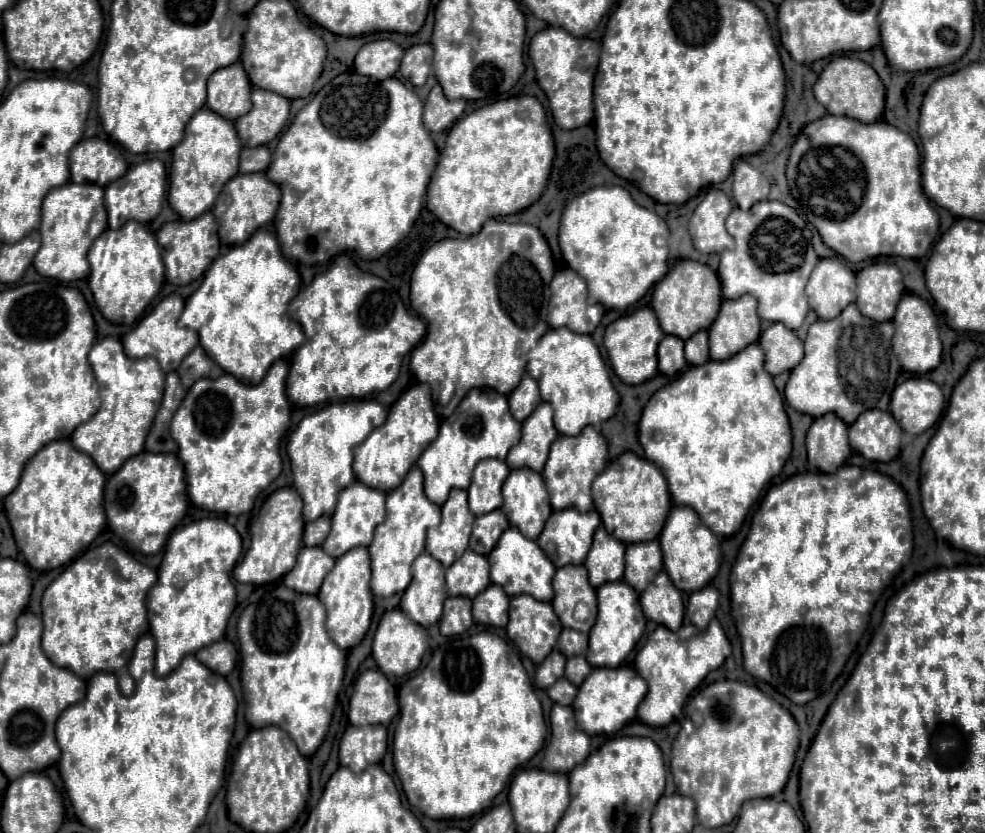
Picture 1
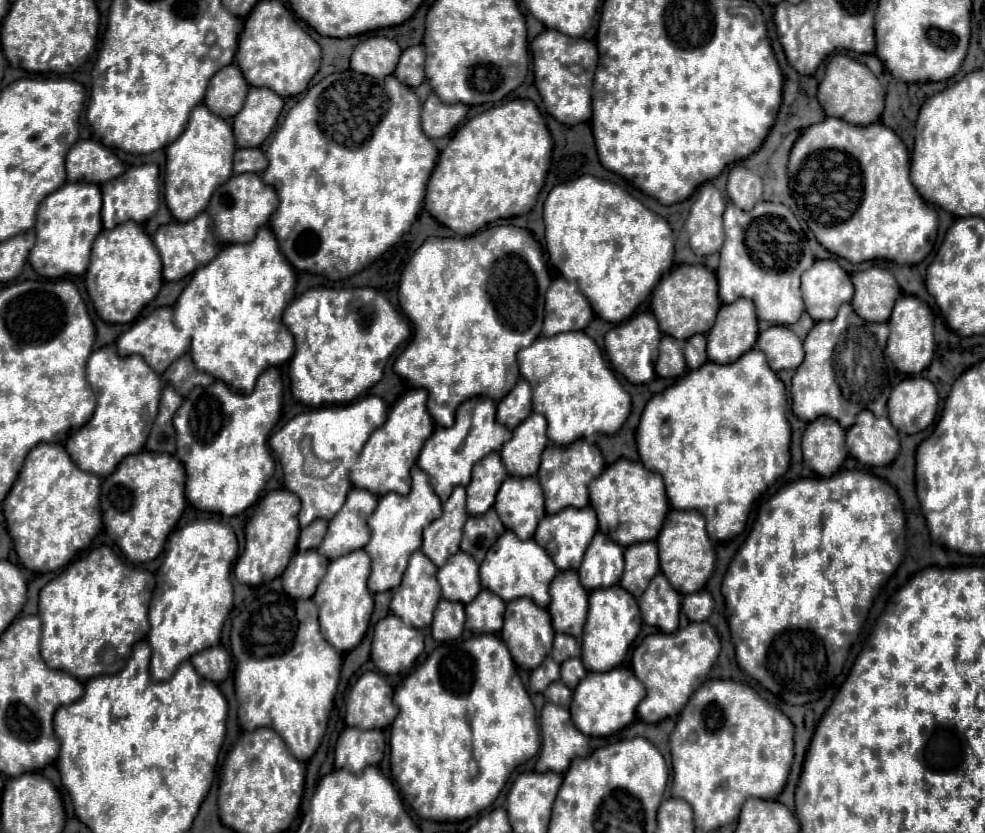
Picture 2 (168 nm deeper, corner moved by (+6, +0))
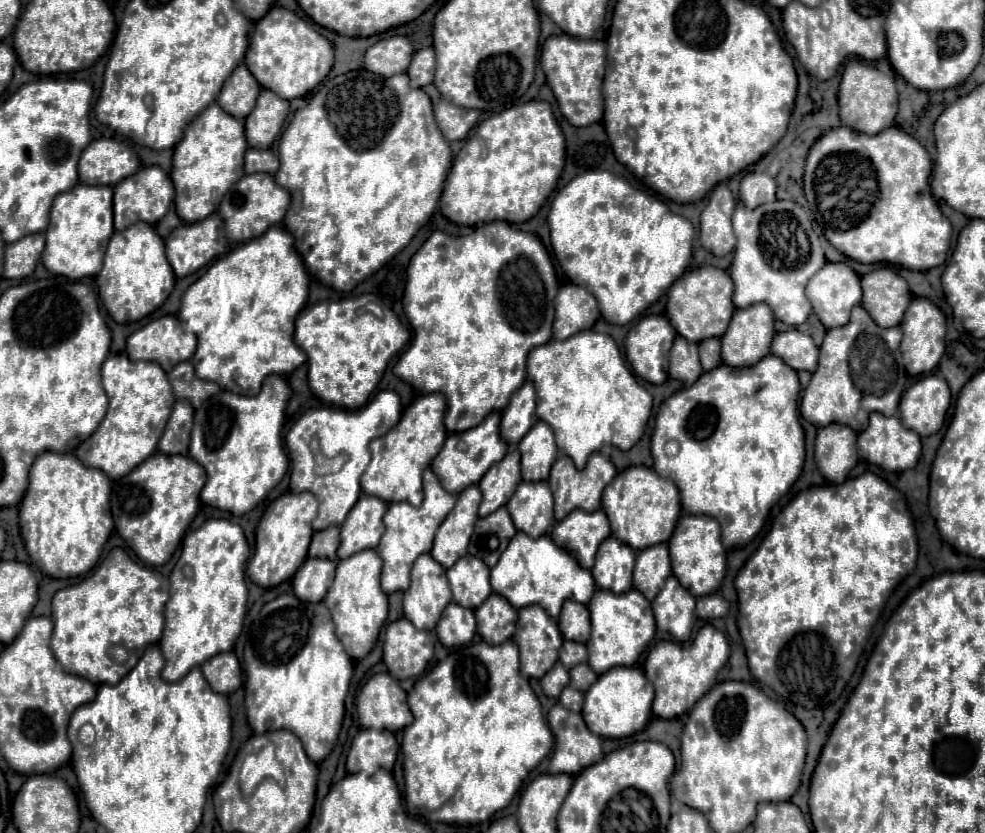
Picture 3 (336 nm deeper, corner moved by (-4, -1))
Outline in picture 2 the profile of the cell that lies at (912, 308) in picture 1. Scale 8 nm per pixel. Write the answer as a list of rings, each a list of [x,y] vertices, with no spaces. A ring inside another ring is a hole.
[[[901,296],[895,302],[893,314],[889,318],[889,328],[891,328],[891,336],[887,342],[887,356],[891,358],[895,368],[905,374],[923,372],[931,364],[933,350],[935,350],[933,316],[931,316],[929,306],[923,300],[919,300],[917,296]]]

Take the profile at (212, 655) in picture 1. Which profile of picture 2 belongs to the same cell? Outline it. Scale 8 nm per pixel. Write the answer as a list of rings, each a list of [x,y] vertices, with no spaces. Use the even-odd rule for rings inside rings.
[[[211,646],[191,658],[191,664],[199,674],[215,684],[223,682],[231,670],[231,656],[223,646]]]

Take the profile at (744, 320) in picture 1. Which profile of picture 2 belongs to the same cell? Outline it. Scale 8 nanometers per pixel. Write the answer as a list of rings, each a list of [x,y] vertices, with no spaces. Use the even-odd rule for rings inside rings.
[[[749,298],[723,304],[715,326],[707,334],[707,358],[717,364],[735,362],[757,340],[757,316]]]

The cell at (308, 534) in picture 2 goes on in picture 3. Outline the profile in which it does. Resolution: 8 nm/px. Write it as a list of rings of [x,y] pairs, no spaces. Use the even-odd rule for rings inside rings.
[[[327,527],[325,531],[317,531],[313,535],[311,547],[309,547],[309,557],[319,557],[319,559],[337,559],[337,547],[339,547],[339,527]]]

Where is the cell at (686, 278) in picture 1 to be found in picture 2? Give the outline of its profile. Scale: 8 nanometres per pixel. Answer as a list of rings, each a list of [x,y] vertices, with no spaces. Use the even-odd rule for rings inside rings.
[[[675,266],[661,278],[651,296],[651,310],[659,322],[659,330],[677,340],[687,340],[693,334],[707,334],[715,322],[719,306],[717,278],[705,266]]]

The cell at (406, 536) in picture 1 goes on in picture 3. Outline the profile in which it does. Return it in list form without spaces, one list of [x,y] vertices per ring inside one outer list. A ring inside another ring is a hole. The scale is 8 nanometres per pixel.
[[[427,469],[423,473],[423,491],[425,491],[425,499],[423,499],[421,507],[413,507],[413,505],[409,505],[405,501],[391,503],[385,517],[383,517],[385,535],[381,537],[377,553],[383,559],[381,589],[385,593],[405,591],[409,587],[409,573],[411,573],[411,567],[413,567],[415,559],[419,555],[431,551],[437,527],[445,521],[445,515],[449,515],[449,511],[453,509],[453,503],[457,501],[455,495],[449,495],[449,491],[445,491],[441,487],[437,475],[431,469]]]

